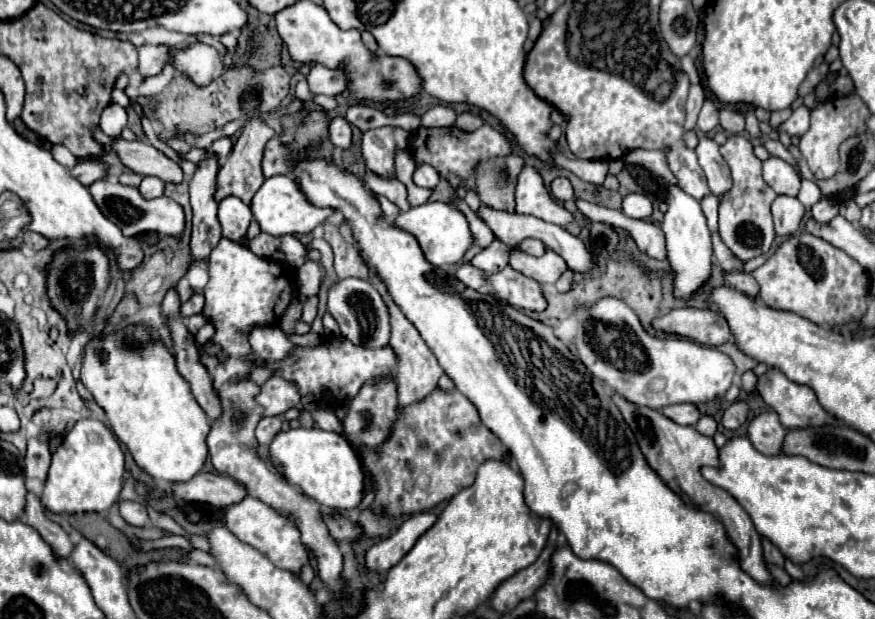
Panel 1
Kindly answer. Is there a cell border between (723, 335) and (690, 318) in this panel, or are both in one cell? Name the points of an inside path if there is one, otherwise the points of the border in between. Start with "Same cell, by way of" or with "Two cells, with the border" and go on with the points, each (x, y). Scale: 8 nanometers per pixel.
Same cell, by way of (706, 326)

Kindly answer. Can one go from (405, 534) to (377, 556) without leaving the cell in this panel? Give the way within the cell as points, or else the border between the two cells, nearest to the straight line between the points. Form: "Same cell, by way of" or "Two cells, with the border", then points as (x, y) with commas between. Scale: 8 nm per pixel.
Same cell, by way of (390, 545)

